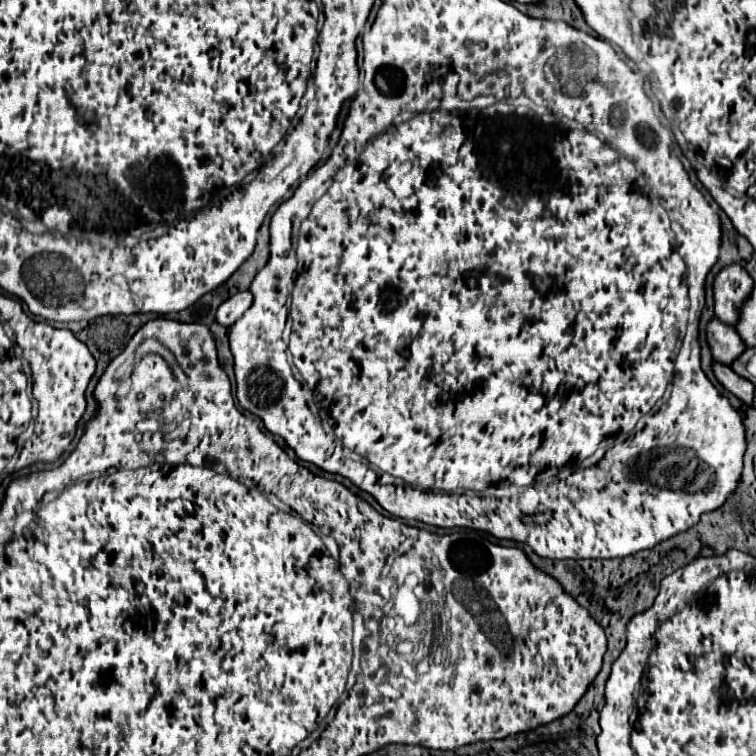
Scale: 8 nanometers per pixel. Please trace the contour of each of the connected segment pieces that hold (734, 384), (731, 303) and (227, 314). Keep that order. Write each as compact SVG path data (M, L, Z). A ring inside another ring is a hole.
M712 361L712 371L716 375L716 379L730 391L734 393L738 399L742 399L746 405L750 405L752 401L752 391L754 391L754 383L744 379L744 377L738 377L728 365L722 365L718 361Z
M738 263L724 265L720 273L714 275L712 283L716 315L724 323L734 325L738 321L738 305L742 305L742 301L750 295L752 287L754 281L742 265Z
M250 291L236 293L236 295L232 295L230 299L226 299L226 301L218 307L216 321L222 323L224 327L230 327L230 325L234 325L234 323L244 315L244 311L246 311L250 305L252 305L252 293L250 293Z

